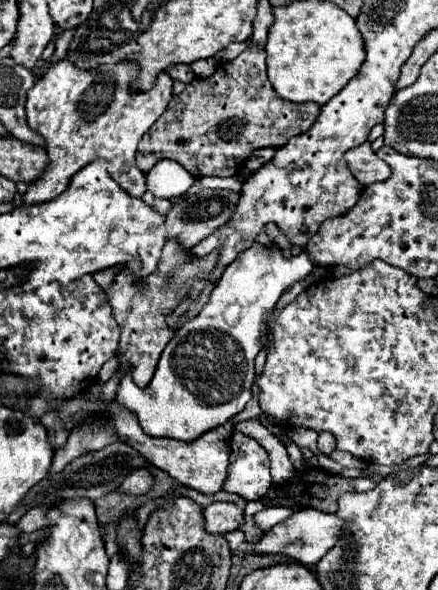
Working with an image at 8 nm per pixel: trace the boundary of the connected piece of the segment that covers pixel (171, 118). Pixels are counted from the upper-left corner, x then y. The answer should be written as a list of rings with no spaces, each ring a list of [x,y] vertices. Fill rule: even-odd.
[[[247,48],[235,60],[221,64],[213,76],[209,78],[195,78],[185,90],[171,98],[167,110],[161,118],[145,132],[137,146],[137,168],[147,174],[159,160],[171,158],[179,162],[187,172],[195,178],[203,176],[232,177],[235,176],[241,165],[247,160],[249,152],[257,148],[281,148],[287,144],[289,138],[305,132],[319,114],[319,106],[313,102],[293,104],[277,96],[265,66],[265,50],[263,48]]]

